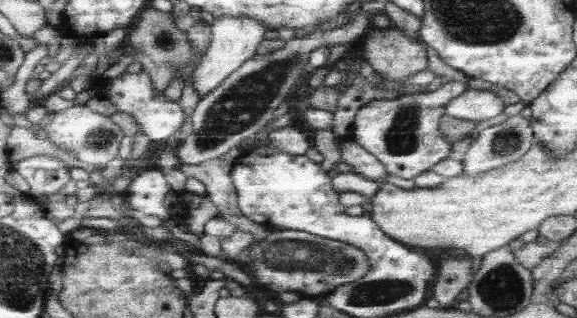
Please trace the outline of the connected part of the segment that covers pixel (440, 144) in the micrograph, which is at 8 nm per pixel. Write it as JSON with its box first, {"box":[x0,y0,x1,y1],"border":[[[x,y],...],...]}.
{"box":[348,80,466,180],"border":[[[448,80],[434,91],[402,94],[391,100],[369,101],[355,113],[348,138],[366,153],[373,155],[384,166],[386,174],[412,180],[451,156],[451,143],[441,136],[437,123],[446,102],[458,97],[465,88],[466,84],[462,82]]]}

